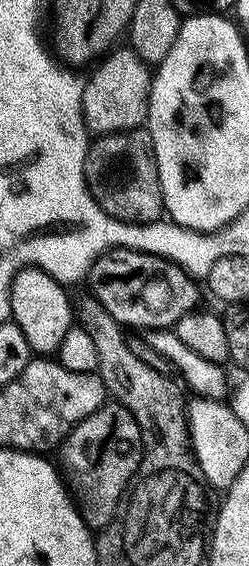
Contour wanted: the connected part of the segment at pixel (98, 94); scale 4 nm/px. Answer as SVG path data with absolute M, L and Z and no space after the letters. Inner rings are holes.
M128 46L115 47L107 51L104 58L97 61L98 69L82 85L82 117L87 129L94 134L129 132L132 128L143 127L148 120L148 101L152 72L148 65Z

